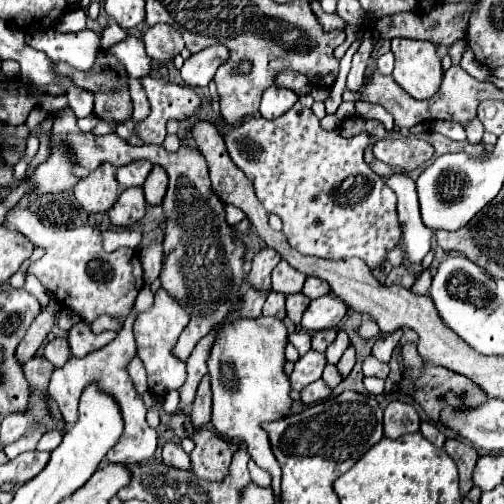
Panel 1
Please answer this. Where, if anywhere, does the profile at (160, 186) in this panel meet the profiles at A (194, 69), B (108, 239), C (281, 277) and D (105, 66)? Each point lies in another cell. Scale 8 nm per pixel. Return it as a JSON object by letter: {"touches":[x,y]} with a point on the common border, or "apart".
{"A":"apart","B":"apart","C":"apart","D":"apart"}

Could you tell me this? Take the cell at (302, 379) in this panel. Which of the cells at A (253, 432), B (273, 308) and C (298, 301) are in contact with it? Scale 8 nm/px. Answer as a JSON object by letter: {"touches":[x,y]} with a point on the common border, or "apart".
{"A":{"touches":[289,382]},"B":"apart","C":"apart"}

